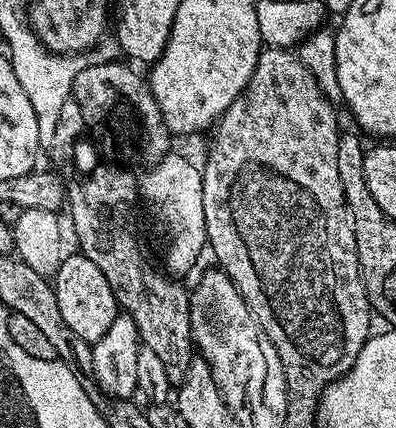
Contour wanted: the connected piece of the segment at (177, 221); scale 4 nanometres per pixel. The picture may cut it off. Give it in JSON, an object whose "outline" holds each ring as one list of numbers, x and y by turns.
{"outline":[[172,152,164,155,158,162,154,163,143,178,140,177,140,197,142,201,154,206,155,222,165,237,165,264,168,273,175,276,187,273,197,262,202,250,207,246,207,229,205,228,204,190,202,169,187,158]]}

